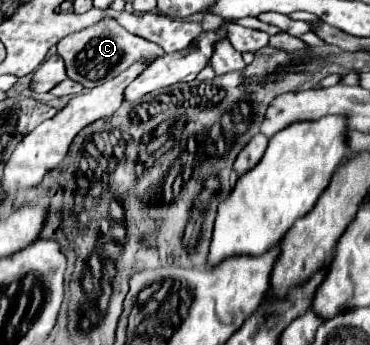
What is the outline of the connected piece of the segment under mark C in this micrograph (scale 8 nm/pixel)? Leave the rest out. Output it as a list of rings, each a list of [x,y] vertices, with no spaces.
[[[102,19],[100,23],[94,23],[82,31],[70,33],[62,37],[56,47],[58,47],[58,55],[66,63],[66,75],[72,81],[78,81],[86,89],[92,89],[104,81],[110,81],[112,77],[128,69],[132,61],[140,61],[140,59],[152,61],[164,55],[160,45],[128,33],[120,23],[116,23],[116,19]]]

